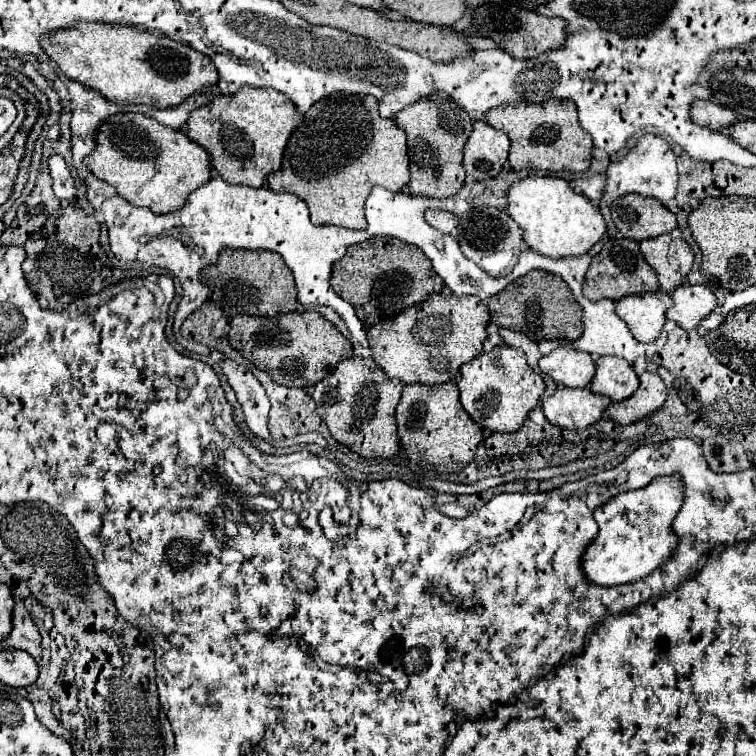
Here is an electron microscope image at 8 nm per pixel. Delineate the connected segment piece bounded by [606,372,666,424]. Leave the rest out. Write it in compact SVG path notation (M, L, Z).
M644 372L640 374L638 390L622 402L612 402L606 408L606 416L618 424L632 424L658 410L664 404L664 400L666 400L666 386L662 378L658 374Z

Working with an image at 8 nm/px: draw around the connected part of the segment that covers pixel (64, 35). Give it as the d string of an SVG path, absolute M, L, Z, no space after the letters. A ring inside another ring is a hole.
M78 22L78 26L54 30L54 34L42 36L42 50L68 78L98 90L116 104L132 102L168 108L218 82L218 70L208 56L184 42L134 26Z

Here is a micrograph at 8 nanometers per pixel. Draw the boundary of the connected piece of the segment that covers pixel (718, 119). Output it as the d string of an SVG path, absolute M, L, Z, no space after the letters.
M696 100L696 104L690 106L690 118L696 124L706 126L714 132L724 132L730 124L736 122L732 110L726 110L724 106L714 104L712 100Z

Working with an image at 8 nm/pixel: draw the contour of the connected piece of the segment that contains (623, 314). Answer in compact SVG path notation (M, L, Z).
M664 290L626 296L616 302L616 314L628 324L640 342L652 342L660 336L666 322L664 312L672 306L672 298Z

